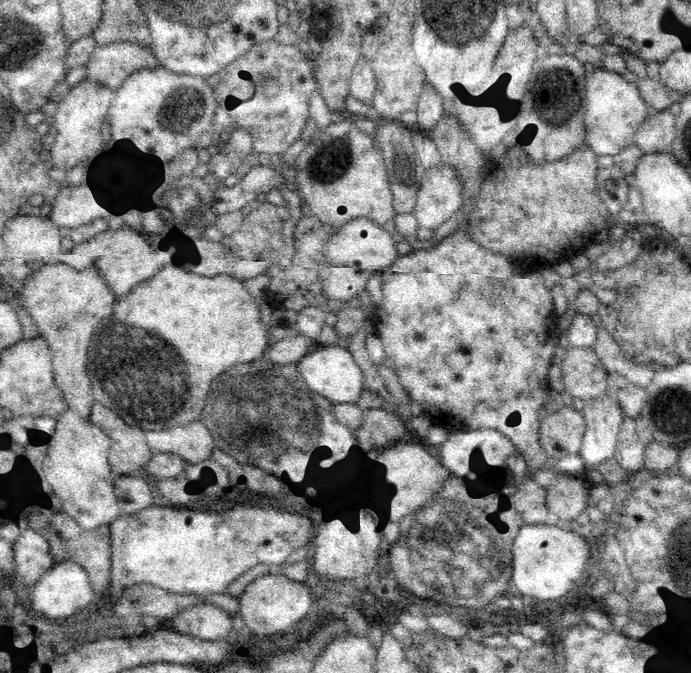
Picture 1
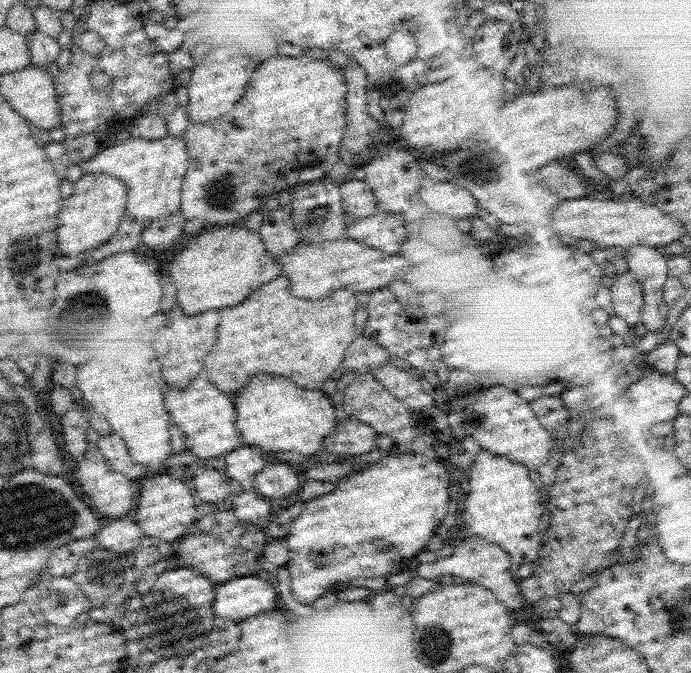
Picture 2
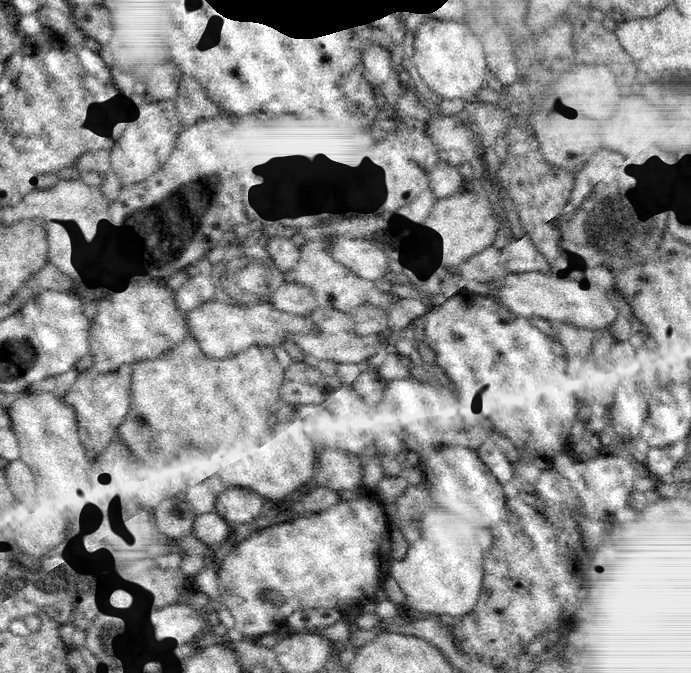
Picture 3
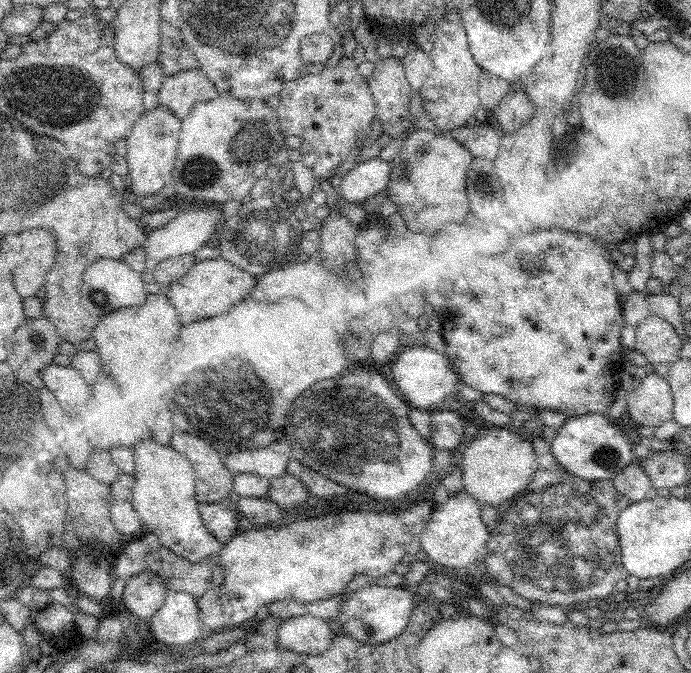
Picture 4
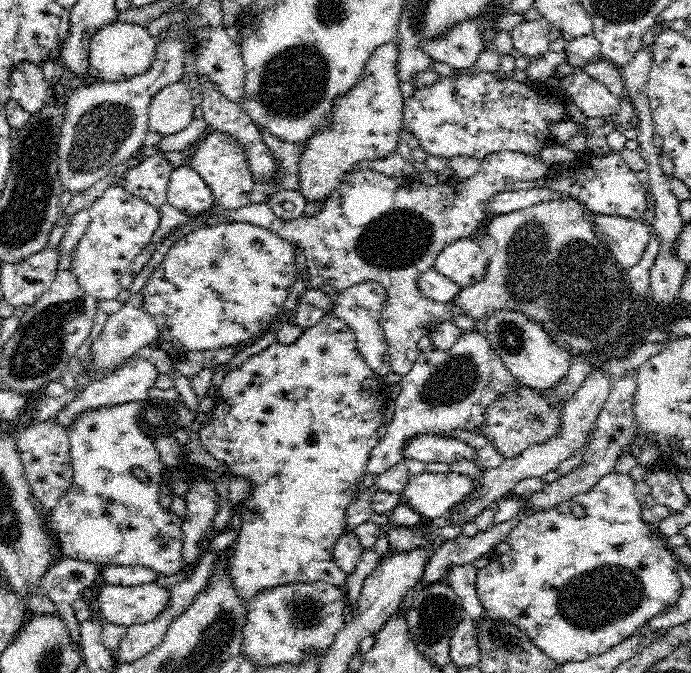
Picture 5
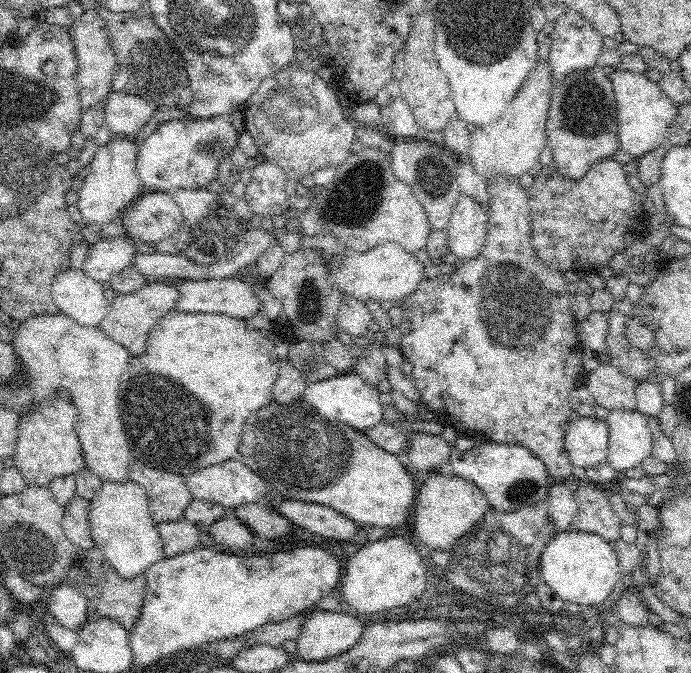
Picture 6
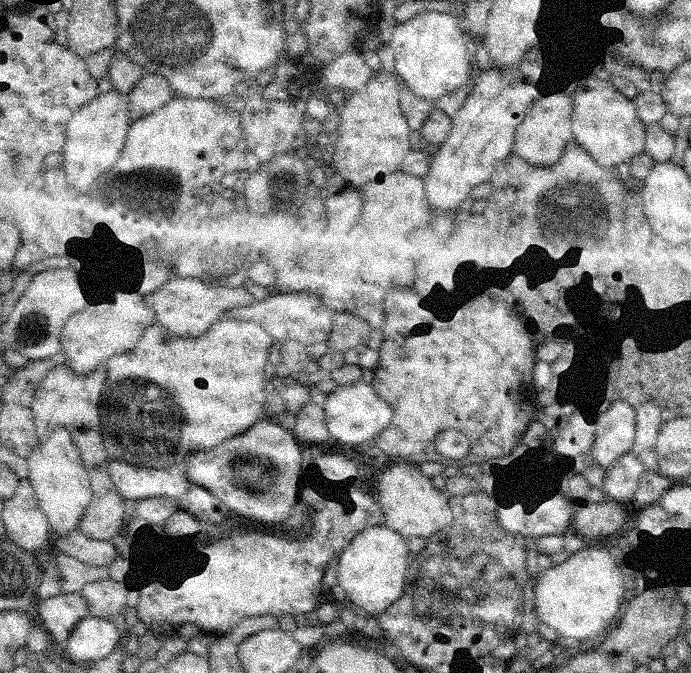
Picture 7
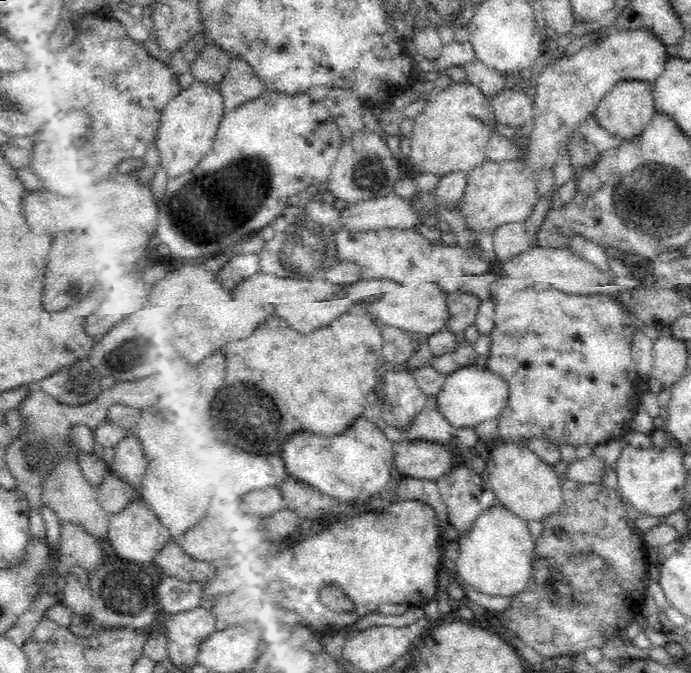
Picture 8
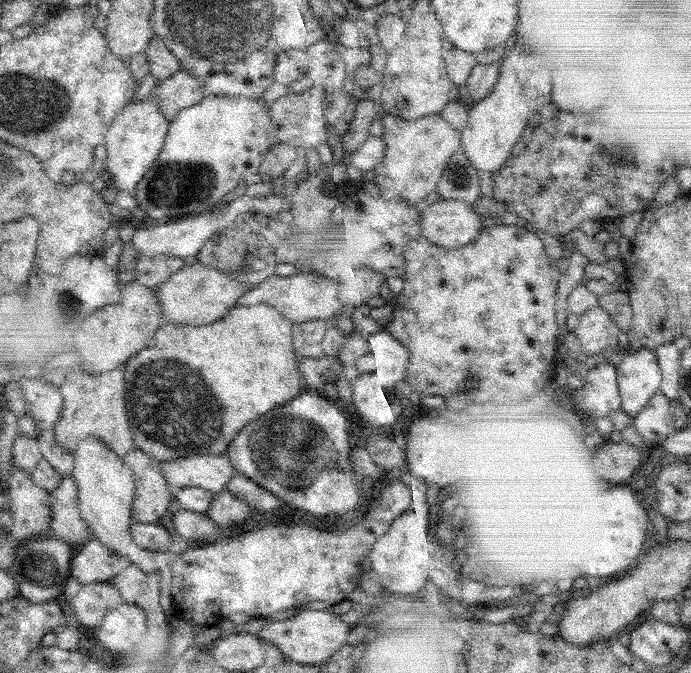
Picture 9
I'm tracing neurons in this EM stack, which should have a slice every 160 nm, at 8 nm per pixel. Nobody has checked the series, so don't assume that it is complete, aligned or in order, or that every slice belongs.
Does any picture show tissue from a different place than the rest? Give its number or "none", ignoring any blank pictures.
5

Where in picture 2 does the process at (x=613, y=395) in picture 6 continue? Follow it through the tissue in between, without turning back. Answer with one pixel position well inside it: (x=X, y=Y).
(x=627, y=295)

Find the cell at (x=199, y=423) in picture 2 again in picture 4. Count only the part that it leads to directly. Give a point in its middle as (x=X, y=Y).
(x=272, y=462)

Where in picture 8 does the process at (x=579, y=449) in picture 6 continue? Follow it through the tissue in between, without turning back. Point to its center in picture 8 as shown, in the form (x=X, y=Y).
(x=689, y=401)

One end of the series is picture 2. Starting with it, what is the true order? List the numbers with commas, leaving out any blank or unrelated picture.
2, 3, 8, 7, 9, 4, 1, 6

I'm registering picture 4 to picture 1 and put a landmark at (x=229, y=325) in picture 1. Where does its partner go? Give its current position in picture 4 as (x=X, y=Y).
(x=302, y=346)

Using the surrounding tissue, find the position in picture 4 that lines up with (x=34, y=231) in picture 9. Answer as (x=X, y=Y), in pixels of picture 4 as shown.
(x=62, y=222)

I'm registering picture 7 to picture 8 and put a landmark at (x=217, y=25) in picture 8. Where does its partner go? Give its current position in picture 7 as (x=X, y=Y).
(x=143, y=17)

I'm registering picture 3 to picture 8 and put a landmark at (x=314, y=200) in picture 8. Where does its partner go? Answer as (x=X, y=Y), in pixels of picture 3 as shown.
(x=253, y=235)

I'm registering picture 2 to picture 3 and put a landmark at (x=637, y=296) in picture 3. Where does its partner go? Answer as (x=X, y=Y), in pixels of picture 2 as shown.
(x=672, y=215)

